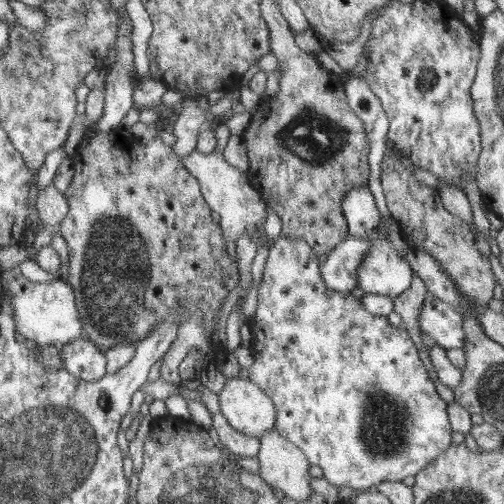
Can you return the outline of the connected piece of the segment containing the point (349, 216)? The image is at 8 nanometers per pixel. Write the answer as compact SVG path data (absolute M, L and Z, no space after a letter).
M353 186L345 192L342 208L349 226L348 234L365 237L377 230L381 212L377 207L373 190L367 186Z

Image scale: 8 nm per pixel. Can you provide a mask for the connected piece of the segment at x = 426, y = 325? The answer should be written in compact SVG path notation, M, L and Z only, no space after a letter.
M427 295L419 314L419 328L443 349L464 348L462 315L454 306Z

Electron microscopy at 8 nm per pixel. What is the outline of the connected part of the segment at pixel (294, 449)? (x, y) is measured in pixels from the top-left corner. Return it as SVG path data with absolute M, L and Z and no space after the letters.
M276 428L269 430L261 439L261 448L254 463L261 478L275 490L284 492L285 496L296 502L304 502L312 494L311 475L308 471L310 461L303 450L287 441Z

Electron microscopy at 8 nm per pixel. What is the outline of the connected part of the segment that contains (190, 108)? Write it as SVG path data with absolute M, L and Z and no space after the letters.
M186 98L173 130L174 136L176 136L176 144L172 150L178 158L183 159L183 156L196 150L199 132L207 126L204 122L204 114L198 110L196 101L192 98Z

